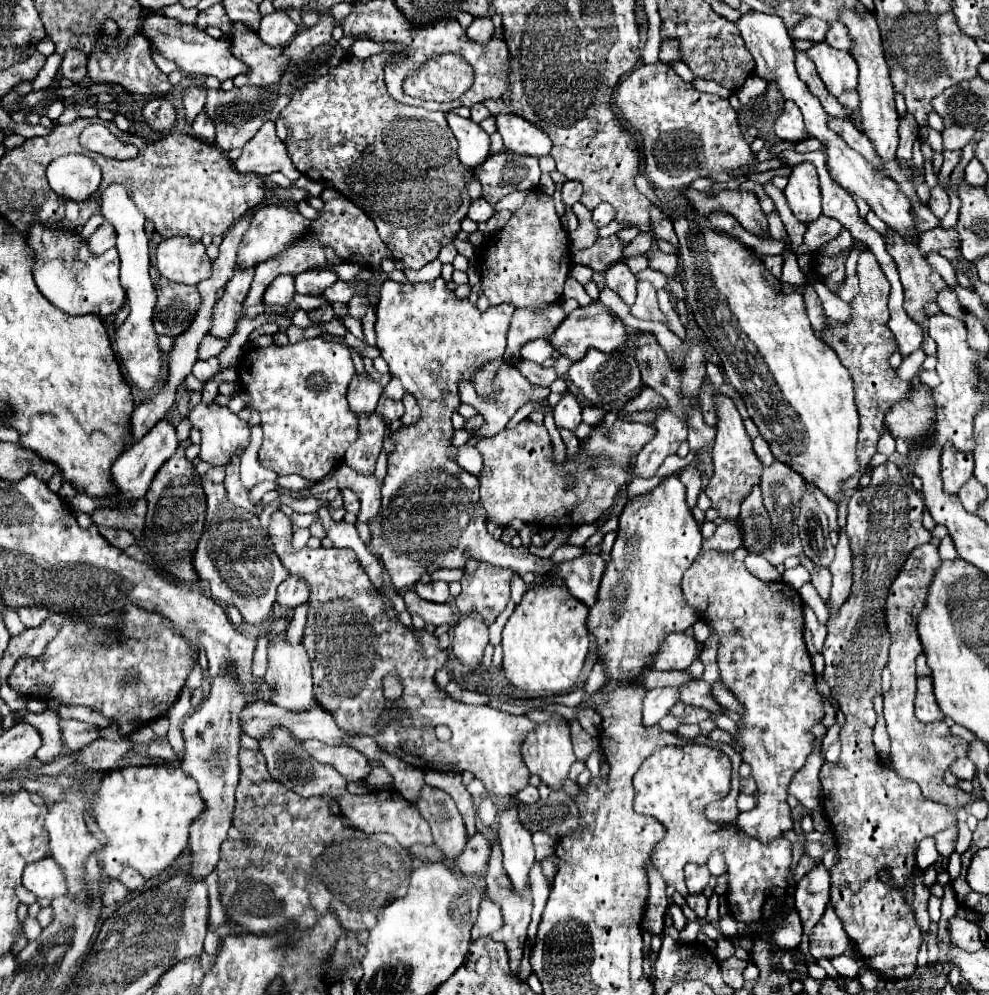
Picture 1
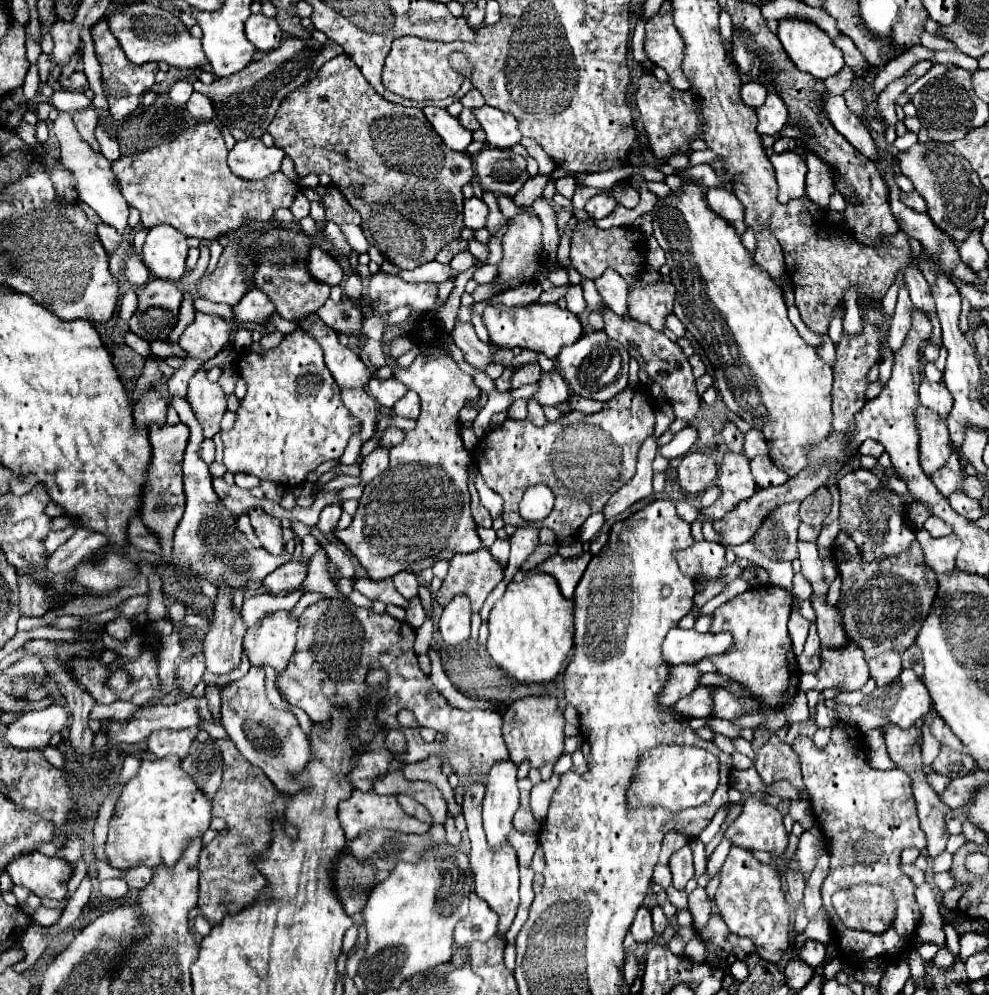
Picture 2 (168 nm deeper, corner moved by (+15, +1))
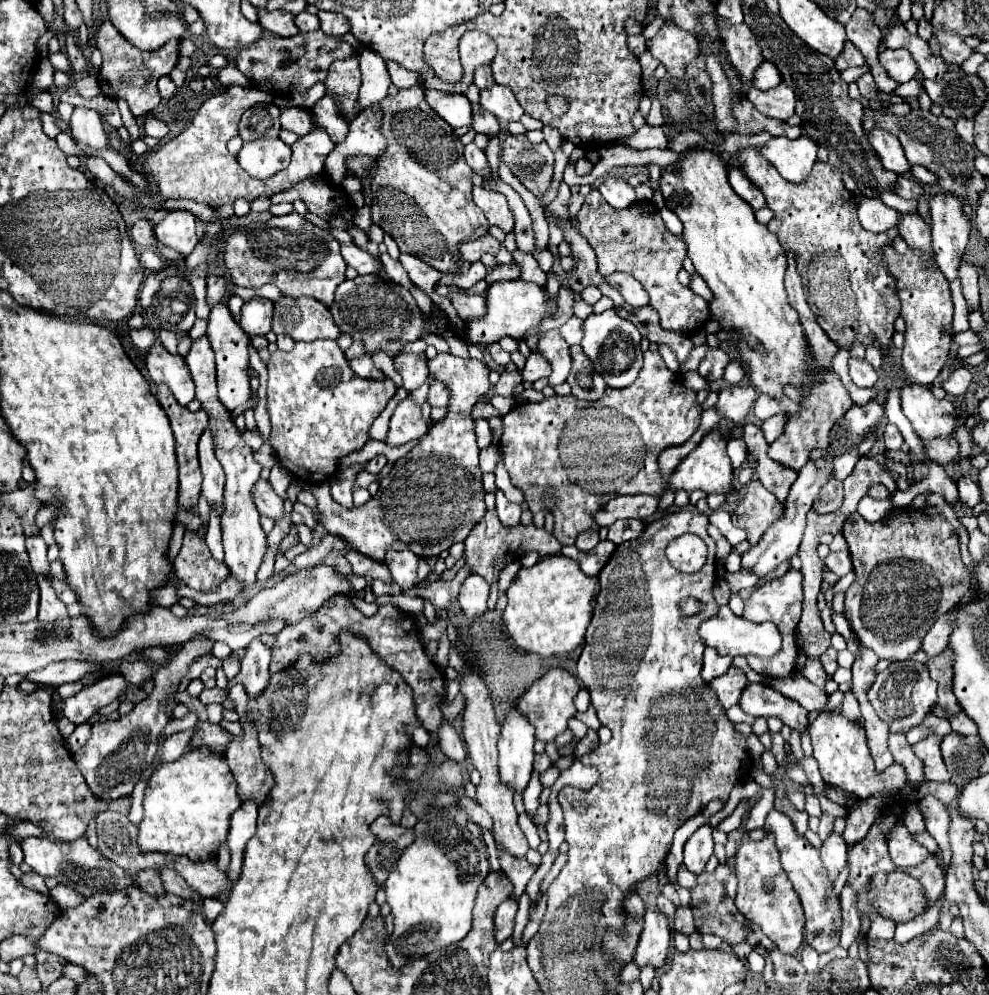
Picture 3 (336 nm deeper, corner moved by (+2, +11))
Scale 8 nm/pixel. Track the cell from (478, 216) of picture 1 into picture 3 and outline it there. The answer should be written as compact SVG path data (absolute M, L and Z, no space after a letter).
M473 187L473 199L475 199L477 207L485 213L485 217L491 225L501 227L505 233L513 231L515 219L507 205L507 199L501 193L493 193L483 187Z

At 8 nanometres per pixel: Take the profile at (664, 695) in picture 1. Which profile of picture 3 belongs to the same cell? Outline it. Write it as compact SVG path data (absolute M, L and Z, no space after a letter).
M713 647L705 649L705 661L703 661L703 679L709 683L715 677L723 675L729 667L731 667L731 657L729 655L717 655L717 651L713 651Z

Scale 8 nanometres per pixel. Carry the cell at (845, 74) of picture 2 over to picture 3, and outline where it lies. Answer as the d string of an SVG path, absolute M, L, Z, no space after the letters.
M845 41L843 51L835 59L835 67L839 71L845 71L849 67L863 67L863 65L865 65L865 57L861 55L861 51L857 51L857 47L853 47L853 43L847 43Z

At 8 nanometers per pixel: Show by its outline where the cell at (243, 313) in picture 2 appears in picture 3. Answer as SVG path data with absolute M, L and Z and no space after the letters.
M253 297L241 307L241 327L253 335L267 335L271 331L271 317L273 317L273 301L263 297Z

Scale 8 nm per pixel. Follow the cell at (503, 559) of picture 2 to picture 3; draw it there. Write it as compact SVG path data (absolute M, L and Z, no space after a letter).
M501 489L495 491L497 495L497 513L499 513L499 519L505 523L505 525L517 525L519 523L519 517L521 517L521 505L517 503L511 503Z

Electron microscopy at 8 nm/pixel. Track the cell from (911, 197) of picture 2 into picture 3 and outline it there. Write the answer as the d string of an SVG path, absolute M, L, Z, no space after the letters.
M897 177L897 183L893 183L893 193L899 195L901 199L917 199L923 195L923 187L913 179L913 177Z

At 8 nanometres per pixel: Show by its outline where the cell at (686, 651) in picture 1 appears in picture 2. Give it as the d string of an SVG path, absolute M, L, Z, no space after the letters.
M674 627L668 631L662 643L662 657L664 661L674 667L680 663L694 663L698 659L718 655L728 651L732 645L730 633L698 633L694 629L680 629Z

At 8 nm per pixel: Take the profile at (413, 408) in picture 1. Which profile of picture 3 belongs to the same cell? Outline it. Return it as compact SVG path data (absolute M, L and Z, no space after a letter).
M433 383L429 387L429 395L427 395L427 401L429 405L437 405L437 407L447 407L449 405L449 389L443 385L443 383Z

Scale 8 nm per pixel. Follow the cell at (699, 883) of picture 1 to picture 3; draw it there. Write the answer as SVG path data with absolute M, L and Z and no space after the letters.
M703 825L685 843L685 865L687 865L687 869L691 873L699 875L705 869L705 865L707 865L711 855L713 855L711 827Z

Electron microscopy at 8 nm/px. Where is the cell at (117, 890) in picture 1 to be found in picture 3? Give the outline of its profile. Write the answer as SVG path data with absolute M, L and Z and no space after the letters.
M153 869L139 871L137 877L135 877L135 881L137 881L137 885L139 885L143 891L147 891L147 893L153 893L153 895L155 895L155 893L165 893L163 881L161 881L159 873L153 871Z

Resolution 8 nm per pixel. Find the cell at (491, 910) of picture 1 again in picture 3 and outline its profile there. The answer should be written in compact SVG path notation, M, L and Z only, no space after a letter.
M507 899L499 905L495 913L495 937L497 943L503 943L505 939L511 937L513 925L515 925L515 913L517 913L517 901Z

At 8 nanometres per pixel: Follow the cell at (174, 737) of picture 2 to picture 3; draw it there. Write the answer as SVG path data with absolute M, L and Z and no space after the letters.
M205 721L203 725L199 725L199 731L191 739L191 745L193 747L207 745L207 747L211 747L215 751L223 751L225 753L229 739L233 739L233 735L227 729L223 729L221 725L213 725L213 723Z

